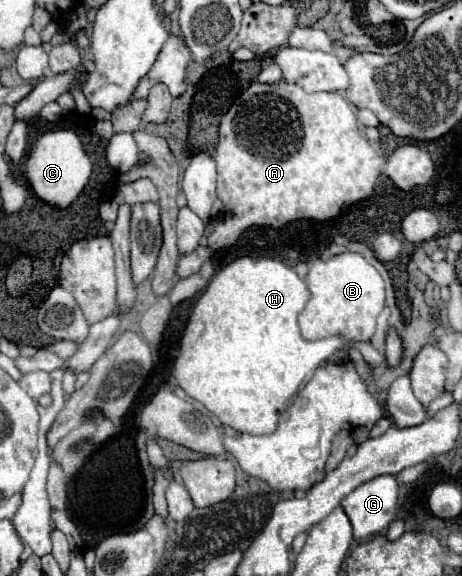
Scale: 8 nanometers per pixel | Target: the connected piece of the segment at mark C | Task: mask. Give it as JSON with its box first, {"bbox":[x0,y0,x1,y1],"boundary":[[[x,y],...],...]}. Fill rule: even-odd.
{"bbox":[25,131,93,207],"boundary":[[[49,131],[35,141],[25,167],[27,167],[25,177],[29,179],[39,199],[55,207],[67,207],[71,201],[77,199],[77,195],[87,185],[93,165],[85,155],[79,137],[73,131]]]}

